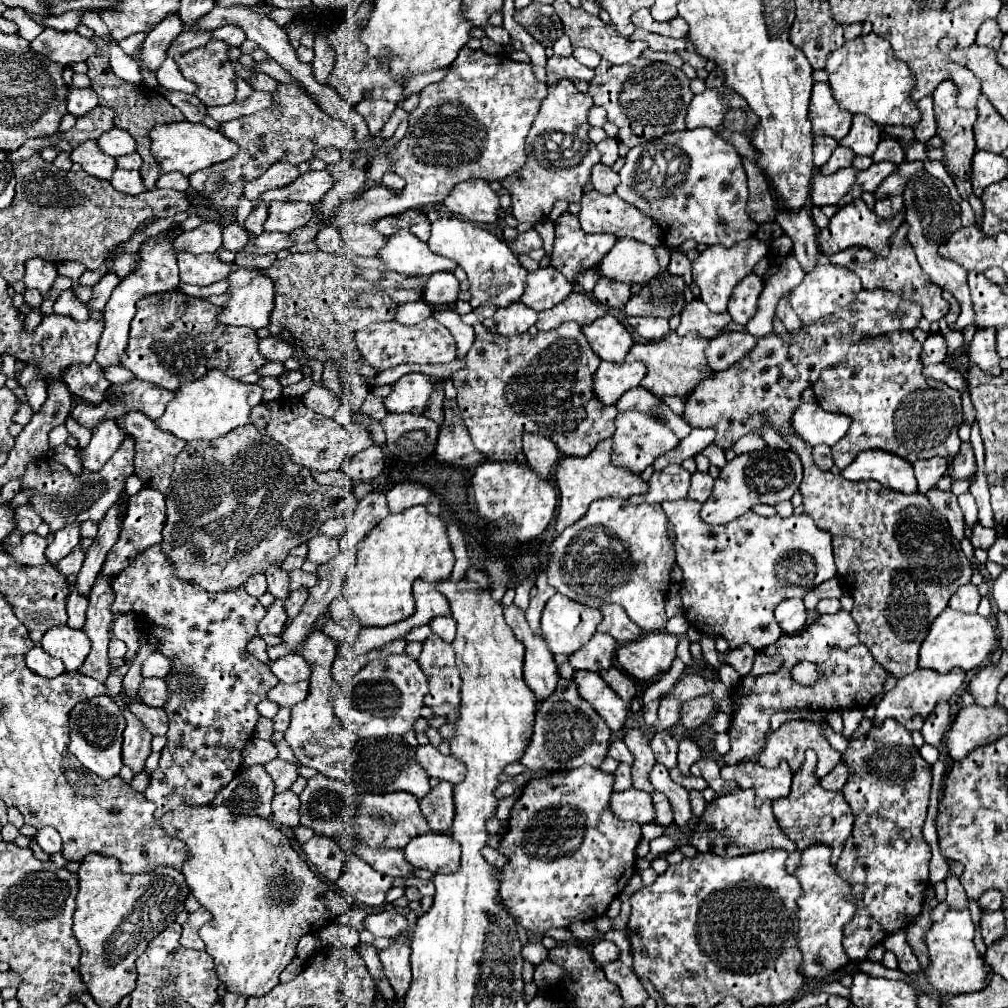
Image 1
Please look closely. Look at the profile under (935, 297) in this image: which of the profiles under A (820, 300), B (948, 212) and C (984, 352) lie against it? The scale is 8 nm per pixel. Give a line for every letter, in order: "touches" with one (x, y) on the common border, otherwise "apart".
A: touches (846, 268)
B: touches (917, 259)
C: apart

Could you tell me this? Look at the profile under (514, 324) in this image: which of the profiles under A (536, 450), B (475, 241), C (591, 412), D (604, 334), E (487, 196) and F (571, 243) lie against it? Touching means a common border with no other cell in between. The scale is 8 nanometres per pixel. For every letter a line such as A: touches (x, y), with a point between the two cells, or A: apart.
A: apart
B: touches (509, 305)
C: touches (510, 336)
D: apart
E: apart
F: apart

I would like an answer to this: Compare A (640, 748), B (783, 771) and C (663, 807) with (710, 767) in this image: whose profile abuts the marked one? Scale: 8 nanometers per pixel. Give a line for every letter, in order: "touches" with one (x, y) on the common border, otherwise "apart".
A: apart
B: touches (721, 776)
C: apart

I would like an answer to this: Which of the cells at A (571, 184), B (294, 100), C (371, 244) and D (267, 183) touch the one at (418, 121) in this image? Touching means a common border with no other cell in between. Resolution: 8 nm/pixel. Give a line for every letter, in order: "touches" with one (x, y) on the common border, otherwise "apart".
A: touches (526, 136)
B: apart
C: touches (347, 224)
D: apart

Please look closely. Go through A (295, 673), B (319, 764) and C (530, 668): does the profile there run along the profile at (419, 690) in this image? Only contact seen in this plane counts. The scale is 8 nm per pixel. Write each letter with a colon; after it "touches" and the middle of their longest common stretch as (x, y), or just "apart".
A: apart
B: touches (344, 725)
C: apart

